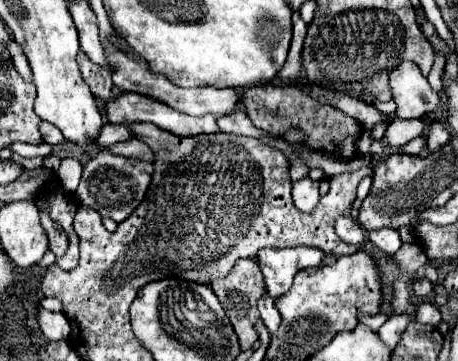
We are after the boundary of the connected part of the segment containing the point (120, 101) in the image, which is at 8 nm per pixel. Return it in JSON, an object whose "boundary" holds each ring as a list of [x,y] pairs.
{"boundary":[[[124,92],[112,104],[108,102],[106,112],[112,124],[122,124],[124,120],[152,122],[158,128],[172,132],[176,136],[198,136],[198,134],[220,132],[220,128],[216,128],[216,118],[212,114],[194,118],[170,108],[160,100],[152,100],[150,96],[142,96],[136,92]]]}

